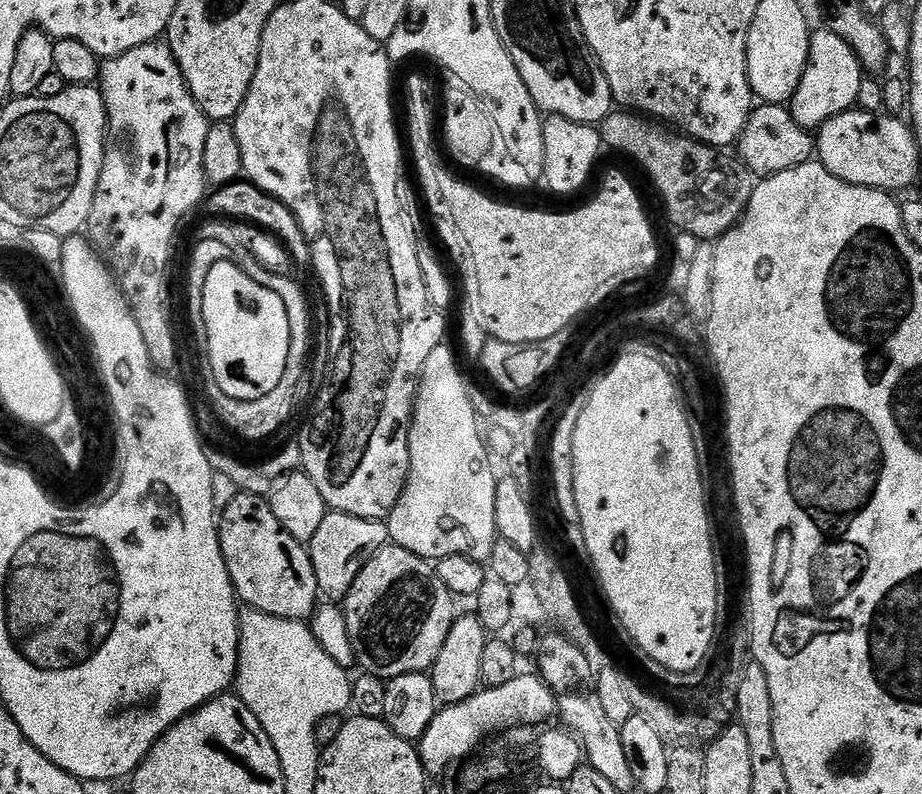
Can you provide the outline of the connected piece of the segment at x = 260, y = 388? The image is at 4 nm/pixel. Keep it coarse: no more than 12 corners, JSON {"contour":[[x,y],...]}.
{"contour":[[231,259],[206,277],[206,364],[234,399],[270,394],[294,331]]}

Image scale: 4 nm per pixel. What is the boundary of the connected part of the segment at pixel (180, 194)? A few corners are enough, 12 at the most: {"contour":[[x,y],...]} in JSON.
{"contour":[[164,42],[105,59],[86,235],[156,371],[210,121]]}

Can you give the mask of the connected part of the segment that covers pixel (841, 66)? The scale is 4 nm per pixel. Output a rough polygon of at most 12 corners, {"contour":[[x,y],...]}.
{"contour":[[811,33],[788,109],[814,132],[851,111],[866,79],[853,48]]}

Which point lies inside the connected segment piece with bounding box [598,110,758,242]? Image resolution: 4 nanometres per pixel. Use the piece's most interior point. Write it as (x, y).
(705, 193)

